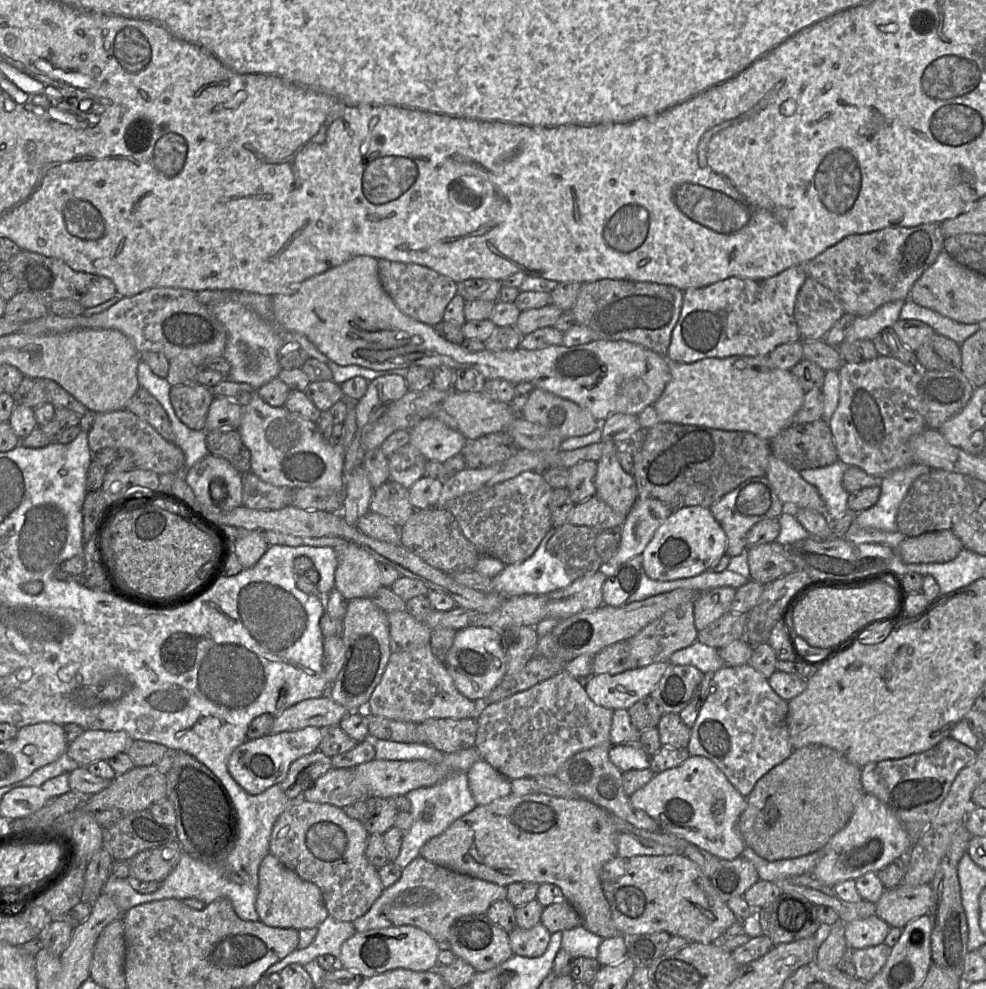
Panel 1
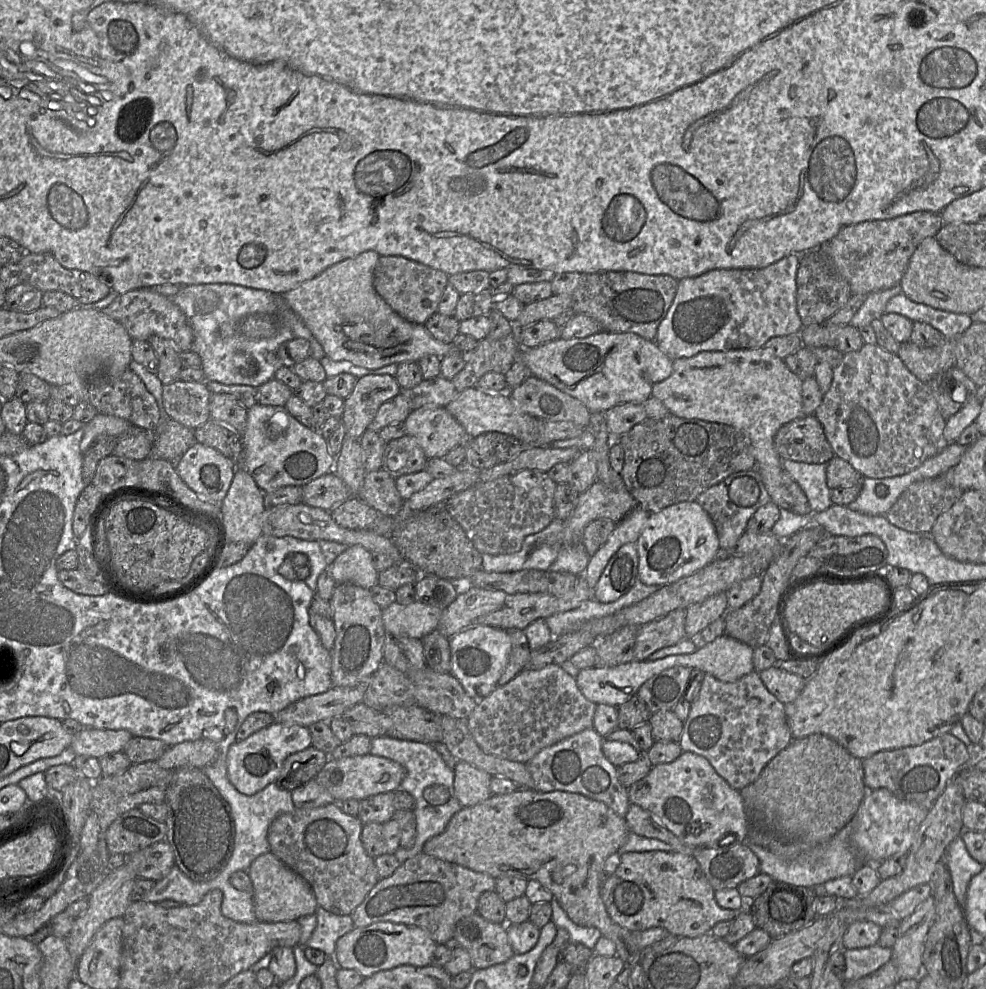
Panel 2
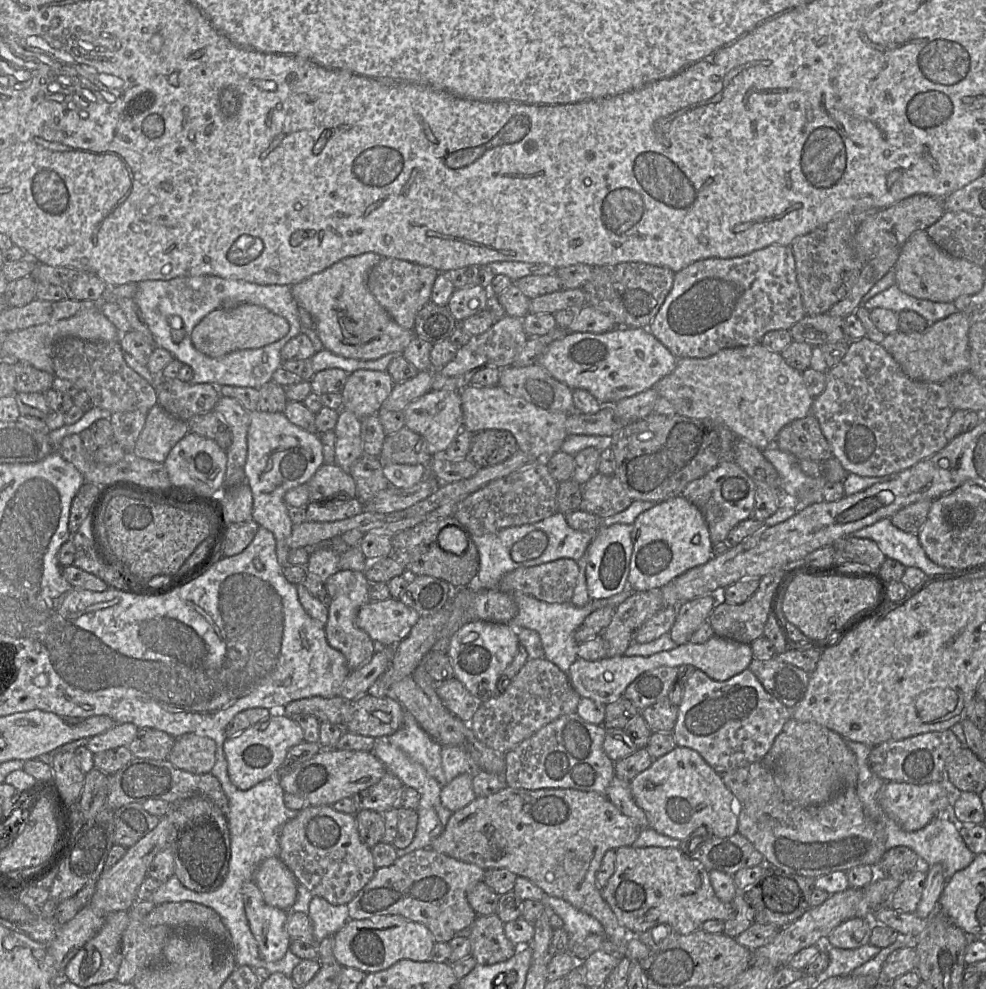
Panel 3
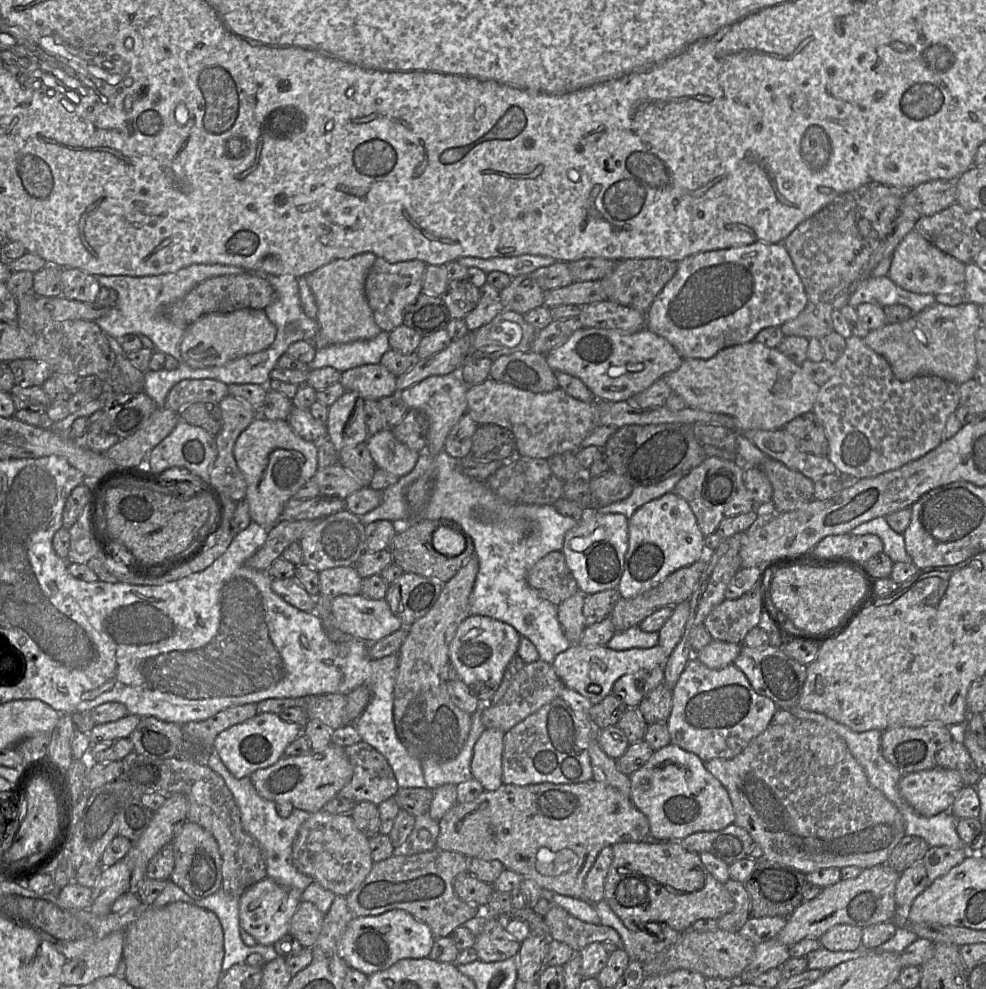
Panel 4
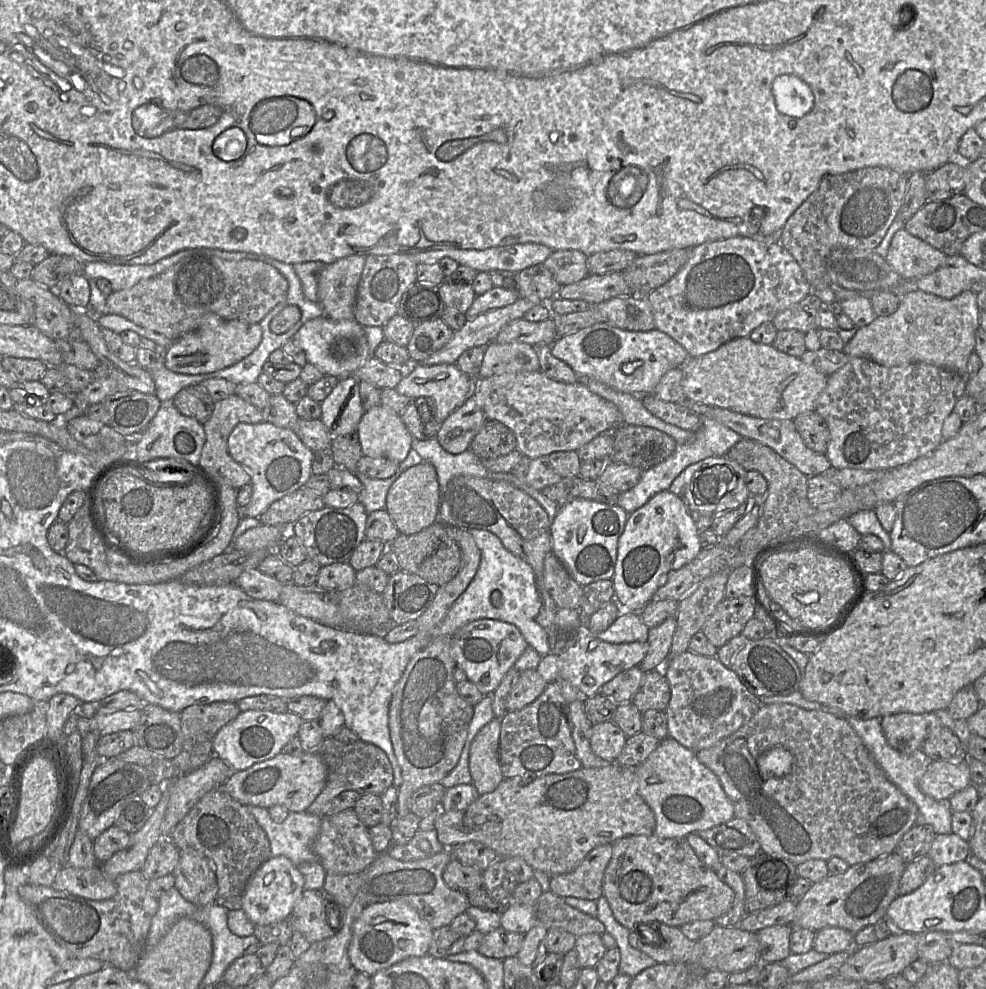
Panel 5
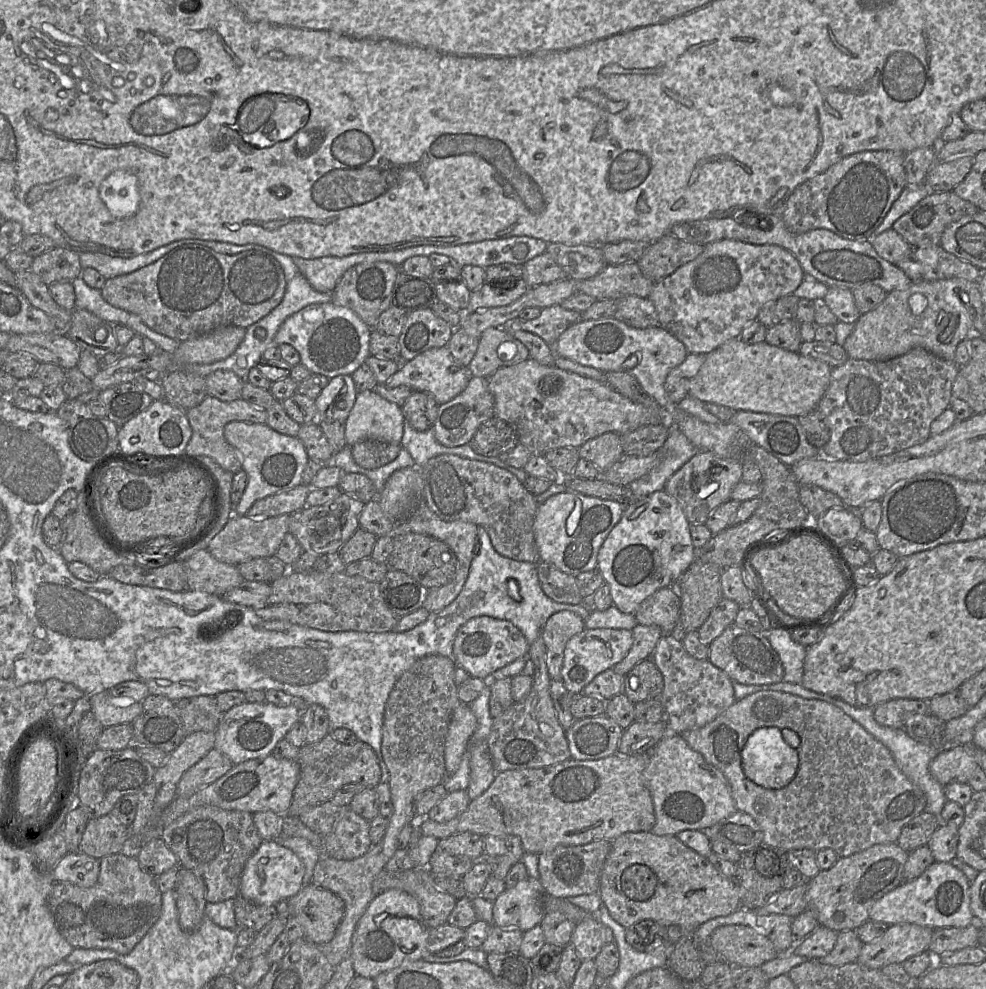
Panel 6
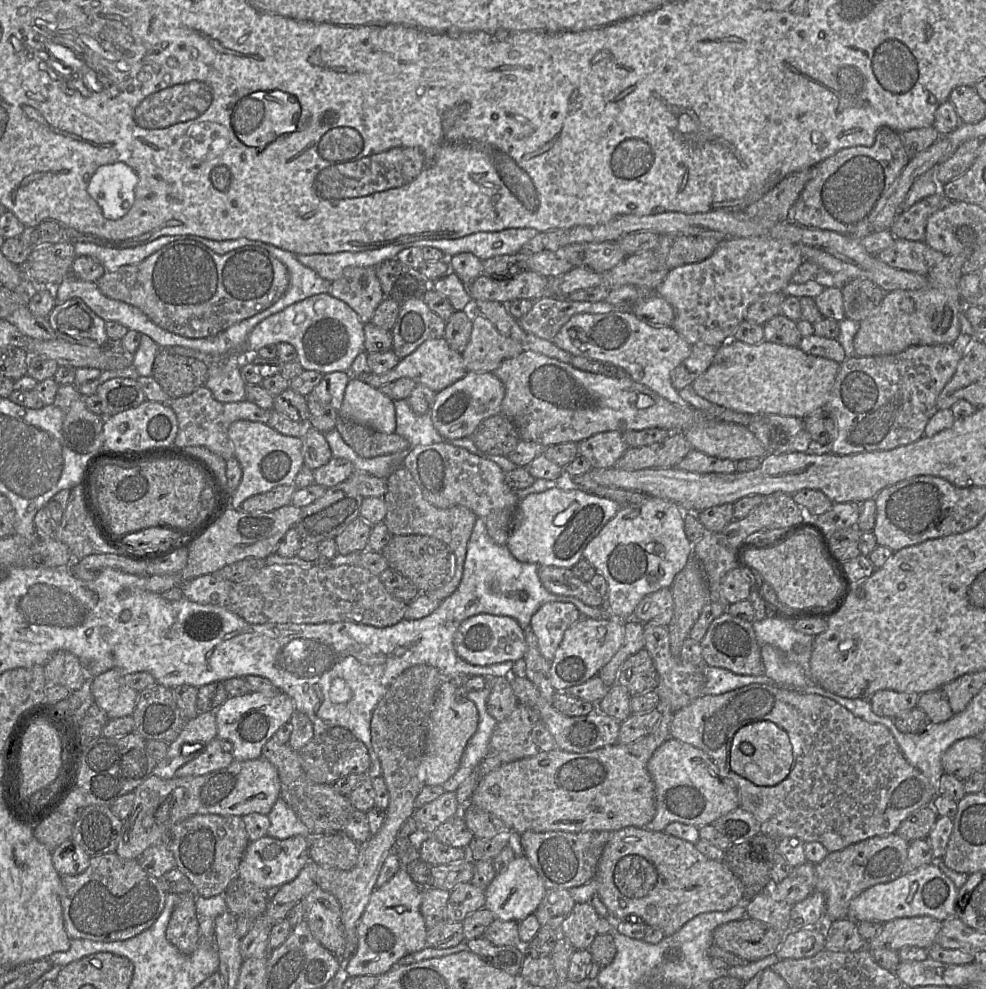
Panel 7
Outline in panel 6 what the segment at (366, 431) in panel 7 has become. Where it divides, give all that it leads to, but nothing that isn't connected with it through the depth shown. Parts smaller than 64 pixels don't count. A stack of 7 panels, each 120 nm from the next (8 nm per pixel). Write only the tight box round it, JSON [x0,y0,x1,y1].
[351,439,402,470]

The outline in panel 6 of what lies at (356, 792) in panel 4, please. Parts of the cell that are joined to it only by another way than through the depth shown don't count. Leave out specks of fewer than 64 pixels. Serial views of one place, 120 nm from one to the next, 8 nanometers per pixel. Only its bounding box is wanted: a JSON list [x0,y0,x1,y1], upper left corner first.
[288,734,381,817]

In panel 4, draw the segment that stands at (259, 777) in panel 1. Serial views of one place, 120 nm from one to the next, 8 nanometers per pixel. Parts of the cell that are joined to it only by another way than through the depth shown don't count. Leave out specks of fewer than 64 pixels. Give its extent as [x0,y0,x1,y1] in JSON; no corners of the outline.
[214,713,302,779]

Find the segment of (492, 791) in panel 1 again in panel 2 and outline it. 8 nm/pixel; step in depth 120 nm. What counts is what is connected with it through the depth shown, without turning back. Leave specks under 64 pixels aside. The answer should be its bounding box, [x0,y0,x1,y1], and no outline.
[454,761,493,808]

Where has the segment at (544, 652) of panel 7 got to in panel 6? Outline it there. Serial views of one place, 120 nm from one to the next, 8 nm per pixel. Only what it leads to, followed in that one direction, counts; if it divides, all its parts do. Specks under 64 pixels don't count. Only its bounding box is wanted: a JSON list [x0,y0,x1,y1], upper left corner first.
[540,610,585,681]

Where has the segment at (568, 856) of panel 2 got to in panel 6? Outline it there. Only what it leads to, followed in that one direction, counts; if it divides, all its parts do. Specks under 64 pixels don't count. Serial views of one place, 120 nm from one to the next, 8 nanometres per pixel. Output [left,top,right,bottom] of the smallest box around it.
[417,751,655,855]

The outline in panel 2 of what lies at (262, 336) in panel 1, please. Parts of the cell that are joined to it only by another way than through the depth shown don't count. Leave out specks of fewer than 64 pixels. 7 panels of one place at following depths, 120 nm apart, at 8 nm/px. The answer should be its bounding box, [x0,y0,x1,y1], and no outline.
[171,283,295,388]

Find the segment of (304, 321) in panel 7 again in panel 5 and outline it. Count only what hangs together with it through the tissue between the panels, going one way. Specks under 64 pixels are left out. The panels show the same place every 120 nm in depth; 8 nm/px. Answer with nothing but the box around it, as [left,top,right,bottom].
[292,316,371,378]

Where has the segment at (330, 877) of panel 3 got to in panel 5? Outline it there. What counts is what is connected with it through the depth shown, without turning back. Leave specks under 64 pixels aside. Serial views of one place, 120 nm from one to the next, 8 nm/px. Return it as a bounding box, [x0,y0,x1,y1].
[313,809,378,875]

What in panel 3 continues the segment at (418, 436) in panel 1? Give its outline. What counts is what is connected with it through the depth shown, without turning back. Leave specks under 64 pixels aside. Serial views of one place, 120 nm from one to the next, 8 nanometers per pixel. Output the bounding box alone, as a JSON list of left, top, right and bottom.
[403,390,464,456]

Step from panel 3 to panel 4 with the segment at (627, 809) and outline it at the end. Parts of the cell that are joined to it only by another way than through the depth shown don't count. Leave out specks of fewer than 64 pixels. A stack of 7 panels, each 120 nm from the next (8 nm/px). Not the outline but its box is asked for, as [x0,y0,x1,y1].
[589,739,630,798]

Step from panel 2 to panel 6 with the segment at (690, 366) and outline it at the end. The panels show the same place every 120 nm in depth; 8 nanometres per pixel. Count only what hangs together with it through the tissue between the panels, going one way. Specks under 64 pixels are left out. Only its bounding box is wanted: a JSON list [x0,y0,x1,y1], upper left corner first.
[688,338,832,417]

